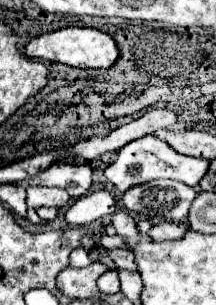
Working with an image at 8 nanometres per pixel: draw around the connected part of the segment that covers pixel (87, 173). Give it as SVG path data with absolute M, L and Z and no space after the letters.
M56 162L52 164L46 172L38 174L36 178L28 178L18 182L20 186L32 186L32 184L42 184L42 186L60 186L64 188L72 198L80 198L88 194L88 188L92 184L92 168L90 166L78 166L78 164L64 164Z

